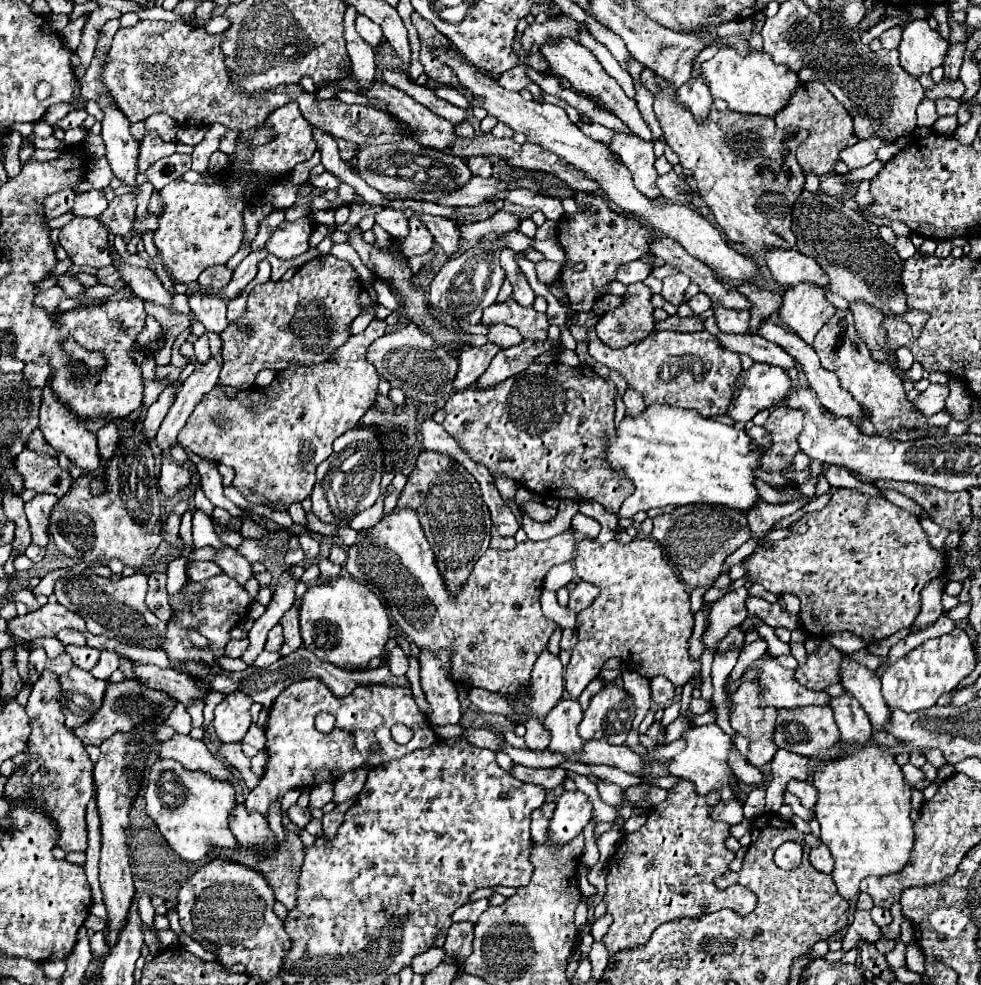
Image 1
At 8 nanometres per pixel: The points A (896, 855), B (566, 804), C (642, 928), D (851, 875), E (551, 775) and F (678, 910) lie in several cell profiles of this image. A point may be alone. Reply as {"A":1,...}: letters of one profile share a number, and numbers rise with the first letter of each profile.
{"A":1,"B":2,"C":3,"D":1,"E":4,"F":3}

